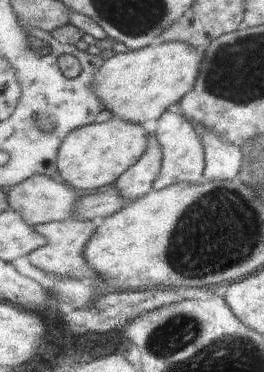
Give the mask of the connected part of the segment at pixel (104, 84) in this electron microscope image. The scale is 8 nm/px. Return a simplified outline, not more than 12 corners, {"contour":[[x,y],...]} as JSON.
{"contour":[[158,42],[108,53],[93,92],[124,122],[191,91],[203,52]]}

